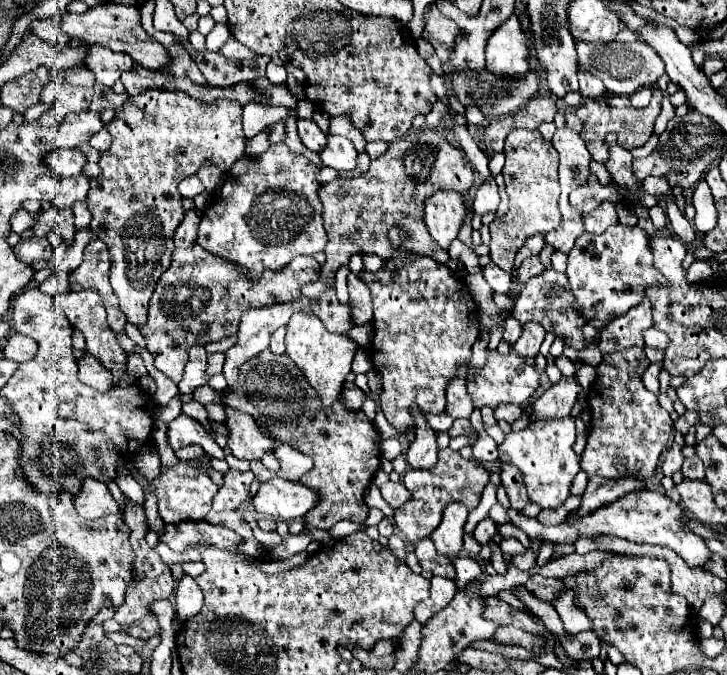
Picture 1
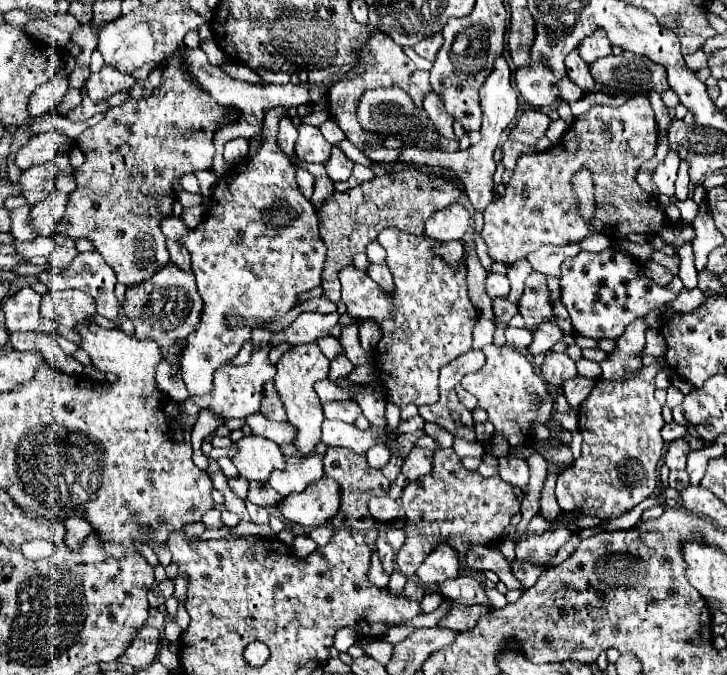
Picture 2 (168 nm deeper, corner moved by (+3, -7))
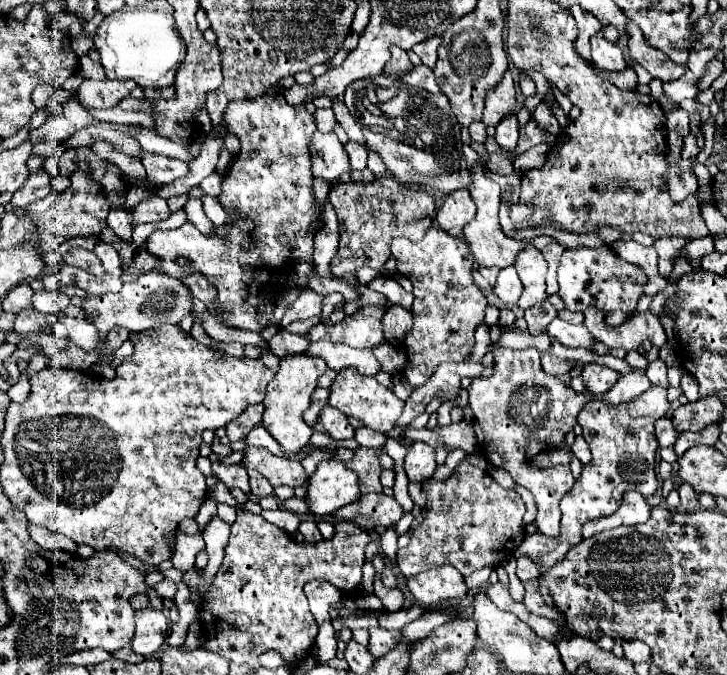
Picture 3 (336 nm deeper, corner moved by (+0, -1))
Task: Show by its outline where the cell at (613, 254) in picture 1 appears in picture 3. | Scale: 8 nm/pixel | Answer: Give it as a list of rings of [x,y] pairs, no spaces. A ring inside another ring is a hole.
[[[609,247],[597,249],[567,249],[561,257],[559,265],[559,297],[567,305],[569,311],[585,311],[595,305],[603,311],[623,309],[633,313],[643,295],[643,287],[647,283],[647,275],[641,267],[623,261]]]

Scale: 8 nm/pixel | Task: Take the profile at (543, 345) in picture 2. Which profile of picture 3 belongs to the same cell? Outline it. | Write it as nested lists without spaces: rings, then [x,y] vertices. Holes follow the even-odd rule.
[[[559,317],[553,319],[547,327],[547,333],[551,337],[557,337],[559,343],[567,345],[567,347],[583,347],[583,349],[593,349],[593,343],[597,343],[597,339],[587,331],[587,327],[581,325],[571,325],[561,321]]]

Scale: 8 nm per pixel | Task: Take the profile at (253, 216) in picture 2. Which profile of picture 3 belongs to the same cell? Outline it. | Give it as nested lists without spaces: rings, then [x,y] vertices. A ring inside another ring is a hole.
[[[255,97],[255,99],[265,99],[265,101],[241,101],[241,99],[233,99],[233,101],[227,105],[225,113],[223,113],[223,127],[225,127],[229,133],[233,133],[233,135],[237,135],[237,137],[241,139],[241,151],[239,151],[237,159],[233,161],[233,165],[229,167],[227,175],[223,177],[223,191],[221,191],[221,195],[219,195],[219,201],[221,201],[223,209],[225,209],[229,215],[231,215],[231,213],[239,213],[241,219],[239,219],[233,227],[227,227],[227,225],[217,227],[217,231],[215,231],[213,237],[201,235],[201,233],[197,231],[197,227],[195,227],[191,221],[185,221],[181,227],[177,227],[177,229],[173,229],[173,231],[153,231],[153,233],[149,235],[147,247],[145,247],[147,253],[151,253],[151,255],[157,259],[157,269],[159,269],[161,273],[165,273],[165,275],[171,275],[171,277],[175,277],[175,279],[181,281],[181,279],[189,277],[191,273],[201,273],[201,275],[217,289],[217,303],[219,303],[219,305],[217,305],[217,307],[211,307],[211,309],[207,309],[207,311],[209,311],[211,315],[221,313],[221,319],[223,319],[225,323],[229,323],[229,325],[233,325],[233,327],[237,327],[237,329],[247,329],[247,331],[261,331],[261,329],[267,325],[267,321],[271,319],[271,315],[273,315],[273,305],[267,303],[267,295],[277,291],[277,287],[280,285],[279,279],[281,279],[281,272],[288,271],[286,268],[292,268],[293,265],[297,265],[297,263],[301,263],[301,261],[307,261],[311,267],[315,267],[315,263],[313,263],[313,229],[315,229],[315,225],[317,225],[317,211],[315,211],[315,199],[313,199],[311,155],[309,155],[311,135],[317,131],[315,117],[313,117],[303,105],[299,105],[299,107],[289,105],[289,103],[285,101],[285,97]],[[291,243],[293,243],[293,247],[291,247]],[[179,257],[187,259],[187,265],[179,265],[179,263],[177,263]]]

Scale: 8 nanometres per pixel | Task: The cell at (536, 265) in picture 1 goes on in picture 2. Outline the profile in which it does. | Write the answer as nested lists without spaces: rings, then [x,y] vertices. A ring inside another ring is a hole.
[[[508,297],[494,299],[492,307],[494,307],[494,315],[502,321],[502,325],[508,325],[508,321],[518,313],[518,303],[510,303]]]

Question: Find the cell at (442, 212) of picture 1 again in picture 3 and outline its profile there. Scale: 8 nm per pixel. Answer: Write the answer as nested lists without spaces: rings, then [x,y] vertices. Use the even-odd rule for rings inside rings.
[[[457,189],[445,197],[445,201],[437,209],[437,223],[441,229],[461,229],[475,217],[475,203],[467,189]]]

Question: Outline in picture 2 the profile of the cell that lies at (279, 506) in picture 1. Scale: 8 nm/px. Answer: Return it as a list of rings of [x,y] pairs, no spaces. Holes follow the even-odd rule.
[[[320,479],[300,493],[292,493],[278,503],[280,515],[302,527],[328,523],[340,505],[340,487],[332,479]]]

